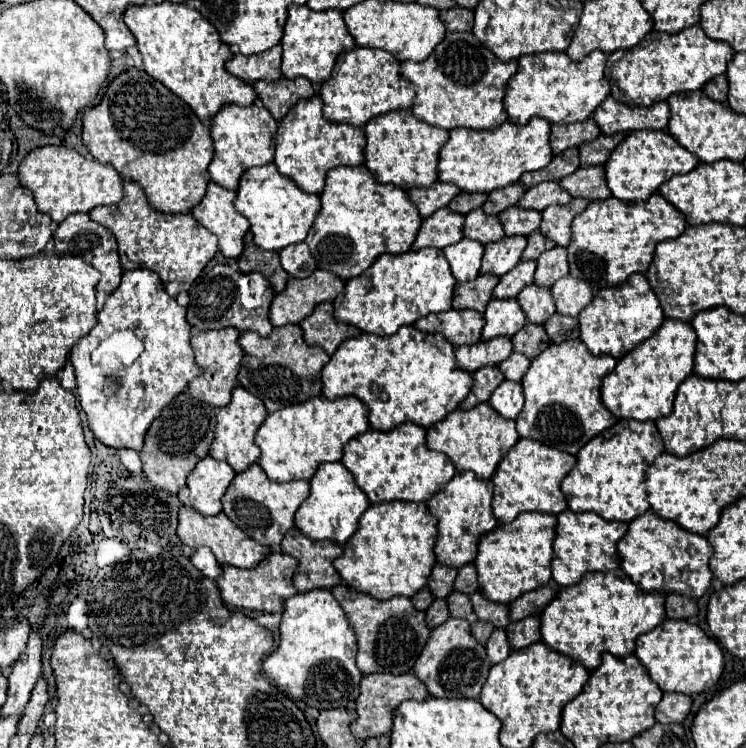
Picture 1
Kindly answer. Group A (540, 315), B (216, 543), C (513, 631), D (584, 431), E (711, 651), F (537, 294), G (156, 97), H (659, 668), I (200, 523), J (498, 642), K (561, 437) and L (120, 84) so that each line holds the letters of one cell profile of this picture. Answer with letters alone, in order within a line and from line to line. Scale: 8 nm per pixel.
A F
B I
C
D K
E H
G L
J

